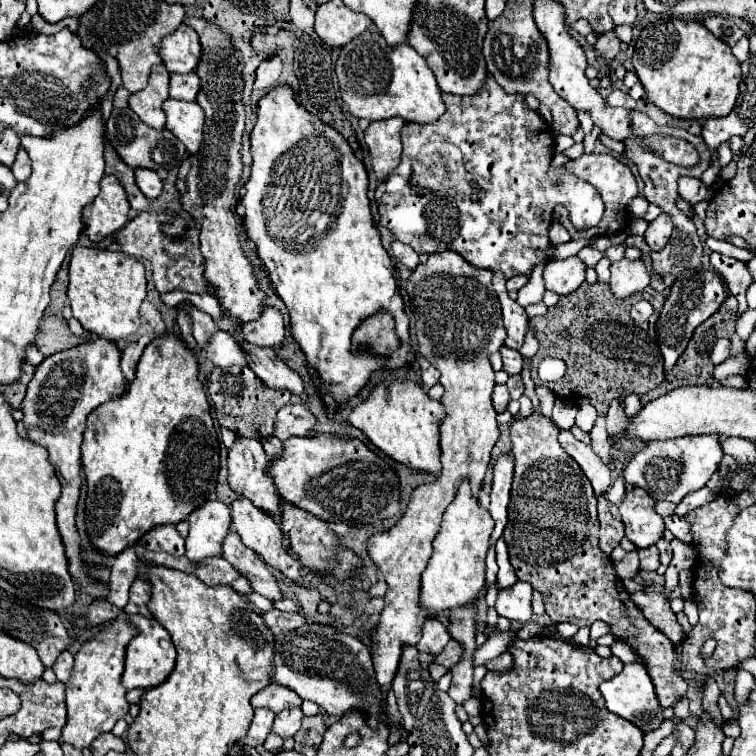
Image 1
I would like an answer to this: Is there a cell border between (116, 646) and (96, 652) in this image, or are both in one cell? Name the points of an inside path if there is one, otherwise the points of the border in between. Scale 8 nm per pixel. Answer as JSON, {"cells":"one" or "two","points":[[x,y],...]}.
{"cells":"one","points":[[105,647]]}

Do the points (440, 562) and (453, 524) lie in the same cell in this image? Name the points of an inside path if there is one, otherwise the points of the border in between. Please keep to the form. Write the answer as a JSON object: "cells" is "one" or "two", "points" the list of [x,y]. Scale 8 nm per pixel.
{"cells":"one","points":[[453,543]]}

